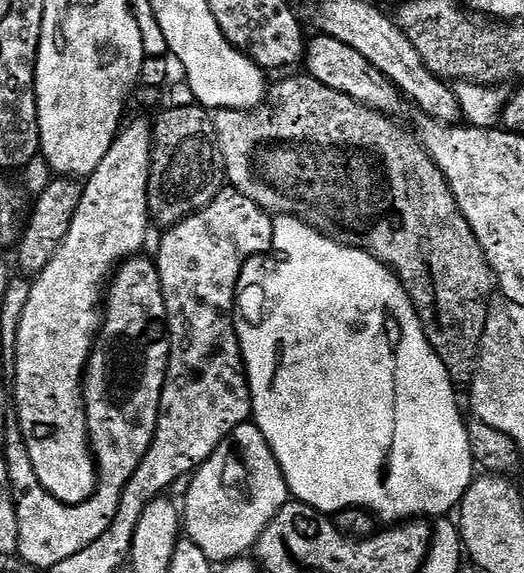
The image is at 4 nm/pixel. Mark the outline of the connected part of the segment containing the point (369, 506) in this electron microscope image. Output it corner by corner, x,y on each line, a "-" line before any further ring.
282,214
273,221
272,227
274,253
251,258
240,273
240,283
236,285
236,308
239,314
236,318
236,335
244,357
244,369
248,372
248,386
252,389
252,418
262,436
266,436
266,444
270,444
282,468
289,495
325,516
334,516
340,510
363,508
384,524
440,520
451,515
448,513
451,510
453,513
459,507
474,481
468,428
466,418
460,415
460,406
456,403
454,381
431,347
407,288
400,283
391,268
368,251
359,246
342,246
333,238
319,234
313,226
307,226
301,218

